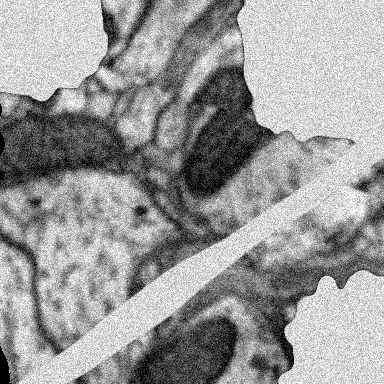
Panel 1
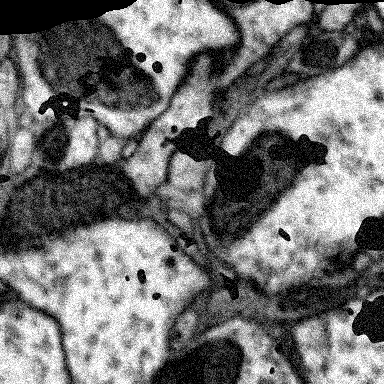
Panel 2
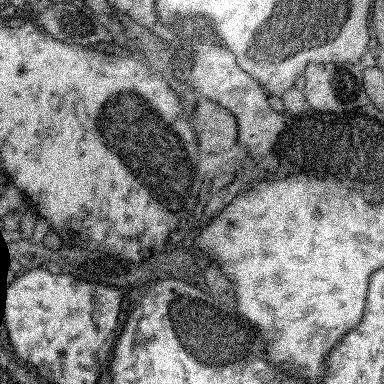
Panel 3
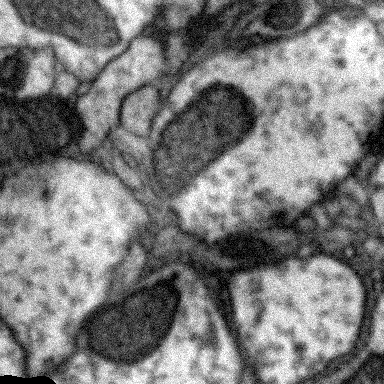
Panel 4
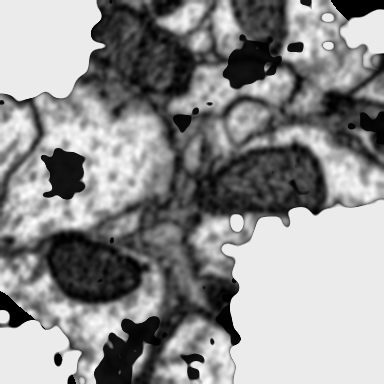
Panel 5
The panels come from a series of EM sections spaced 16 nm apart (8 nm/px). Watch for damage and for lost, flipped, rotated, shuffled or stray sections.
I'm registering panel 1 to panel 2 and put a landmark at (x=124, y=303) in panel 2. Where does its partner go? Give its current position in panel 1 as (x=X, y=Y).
(x=93, y=244)

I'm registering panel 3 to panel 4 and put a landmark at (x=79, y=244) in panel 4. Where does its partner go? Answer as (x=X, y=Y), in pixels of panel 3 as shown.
(x=274, y=259)

